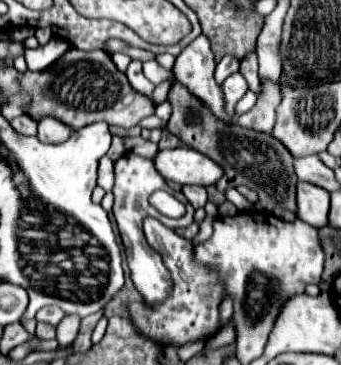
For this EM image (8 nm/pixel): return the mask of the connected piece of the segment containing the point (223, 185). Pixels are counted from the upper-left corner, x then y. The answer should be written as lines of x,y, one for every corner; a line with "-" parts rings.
174,84
170,88
168,102
172,104
168,130
176,134
186,146
212,158
224,170
224,178
220,178
220,182
216,184
220,192
244,184
256,190
260,198
260,210
272,212
276,208
282,208
296,212
296,172
292,166
292,154
288,152
288,148
284,148
282,142
278,142
270,134
248,130
238,124
226,126
218,122
212,112
182,84

